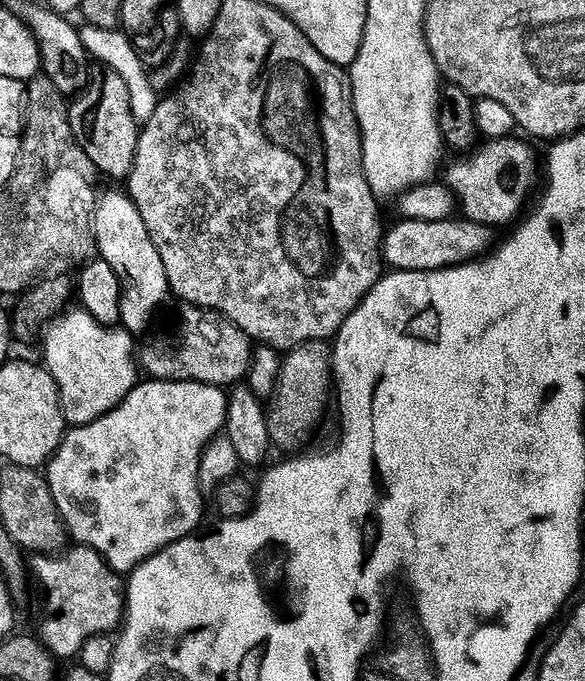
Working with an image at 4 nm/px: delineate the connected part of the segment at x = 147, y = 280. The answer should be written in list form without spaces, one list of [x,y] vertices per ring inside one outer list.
[[[127,191],[108,192],[105,196],[103,193],[97,199],[96,211],[92,218],[92,235],[99,259],[110,262],[110,270],[118,274],[119,323],[133,334],[146,331],[156,307],[164,299],[169,299],[170,289],[162,258],[158,258],[158,250],[154,250],[154,242],[146,230],[146,222],[142,222],[142,214],[138,214]]]

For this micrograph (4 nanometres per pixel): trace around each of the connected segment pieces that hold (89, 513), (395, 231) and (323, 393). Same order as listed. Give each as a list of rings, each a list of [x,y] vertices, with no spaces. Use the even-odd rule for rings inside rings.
[[[144,378],[133,385],[131,390],[109,412],[102,414],[89,424],[77,424],[69,427],[65,431],[64,439],[60,441],[55,452],[46,461],[48,489],[54,498],[54,506],[64,523],[65,533],[71,539],[73,536],[73,541],[76,544],[84,544],[87,548],[93,548],[111,568],[121,574],[131,572],[136,565],[141,564],[146,558],[150,558],[158,550],[170,546],[174,541],[181,540],[184,536],[193,535],[197,531],[196,523],[200,520],[200,499],[202,499],[198,482],[198,462],[204,447],[223,429],[227,405],[225,389],[219,384],[207,384],[197,380]]]
[[[400,218],[397,221],[389,232],[387,229],[383,233],[380,245],[383,263],[392,270],[405,272],[449,268],[485,255],[494,244],[493,229],[489,225],[479,224],[473,220],[449,218],[442,221],[422,221]]]
[[[307,340],[287,349],[280,361],[280,373],[276,388],[266,404],[268,417],[268,439],[280,448],[300,450],[320,424],[320,411],[330,404],[330,393],[334,388],[332,354],[323,340]]]

